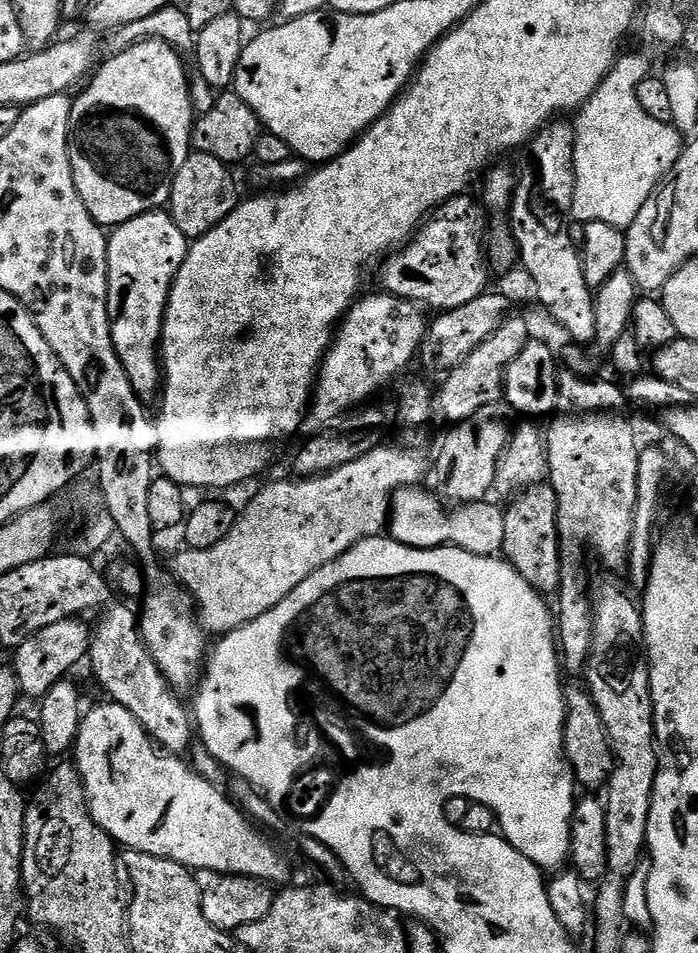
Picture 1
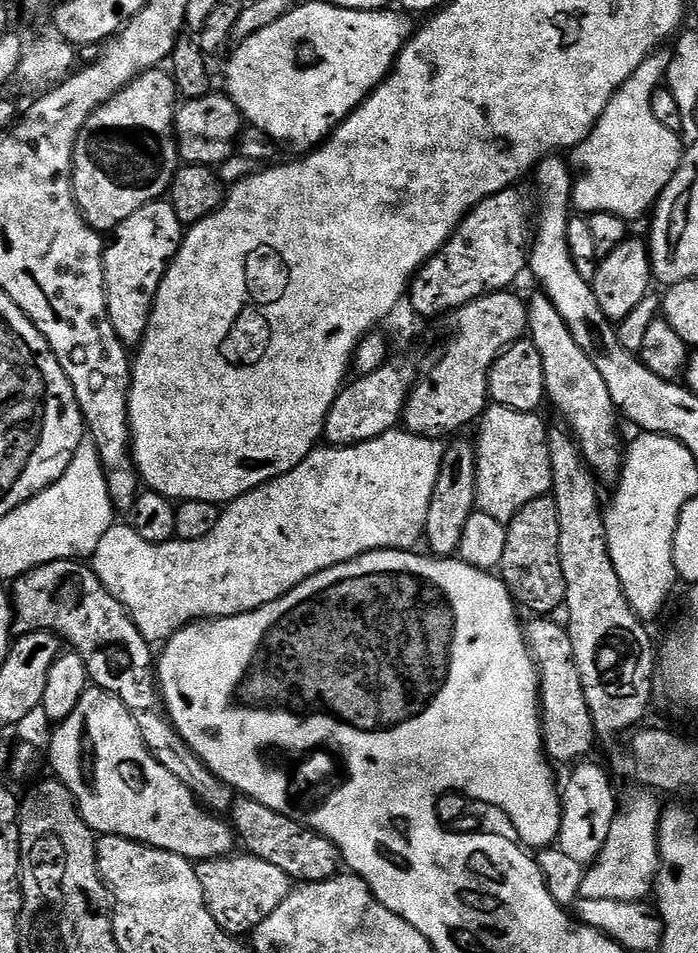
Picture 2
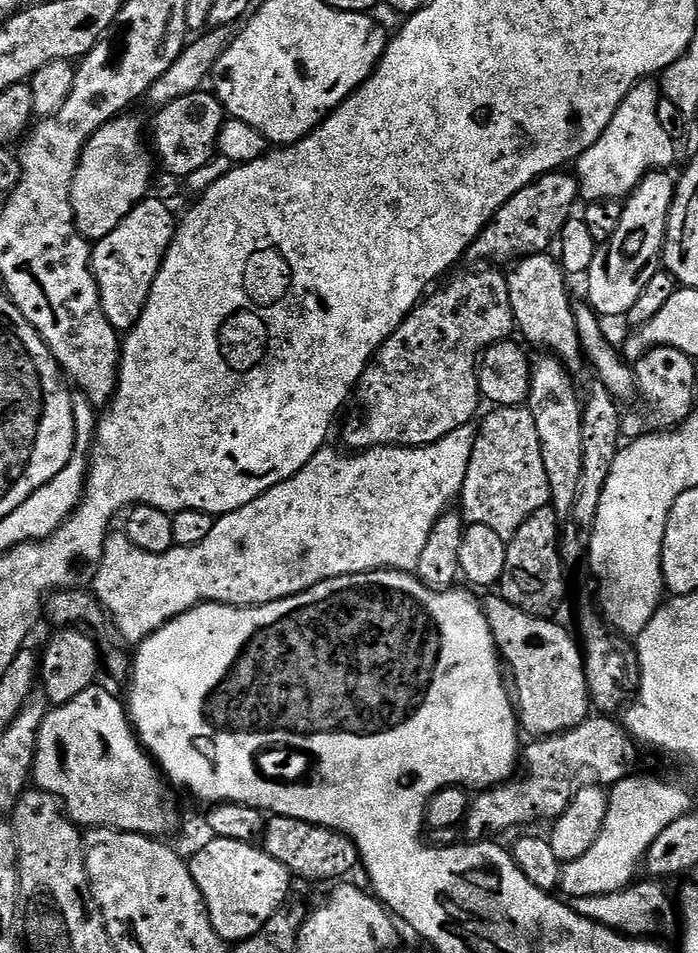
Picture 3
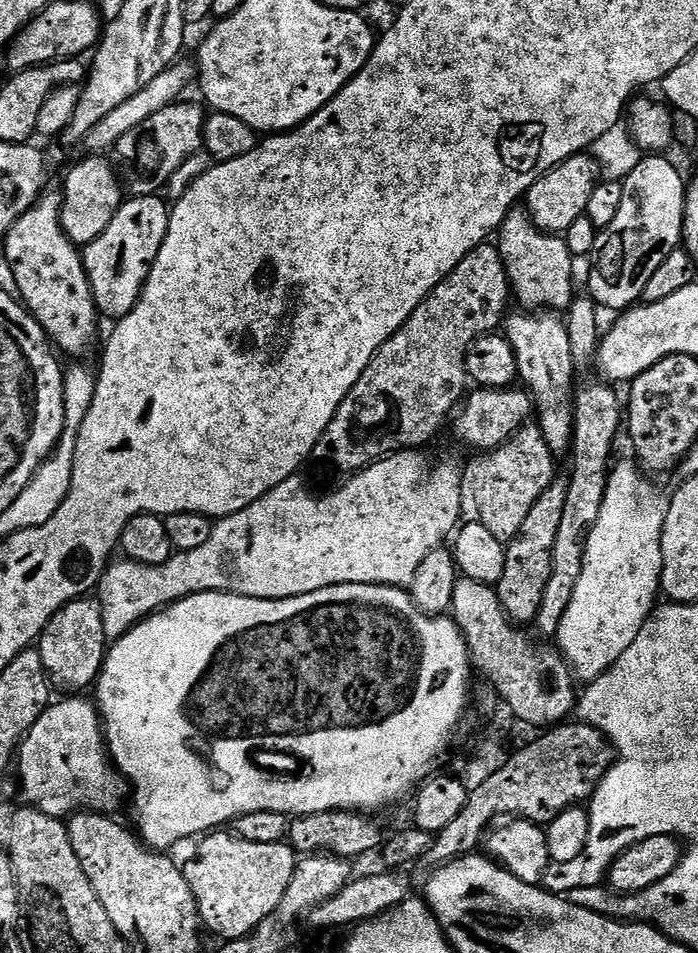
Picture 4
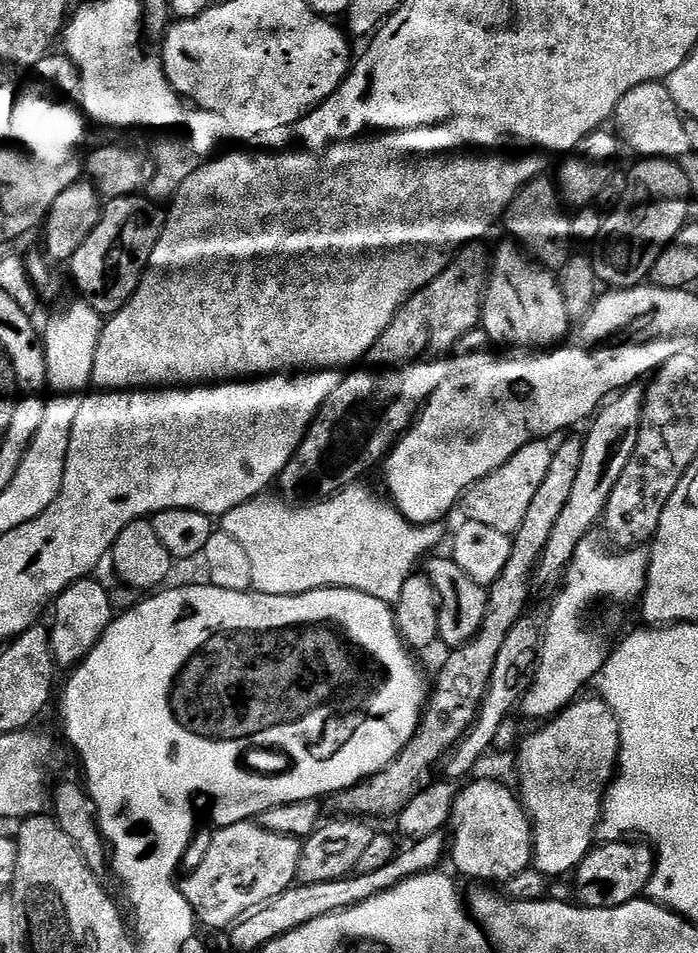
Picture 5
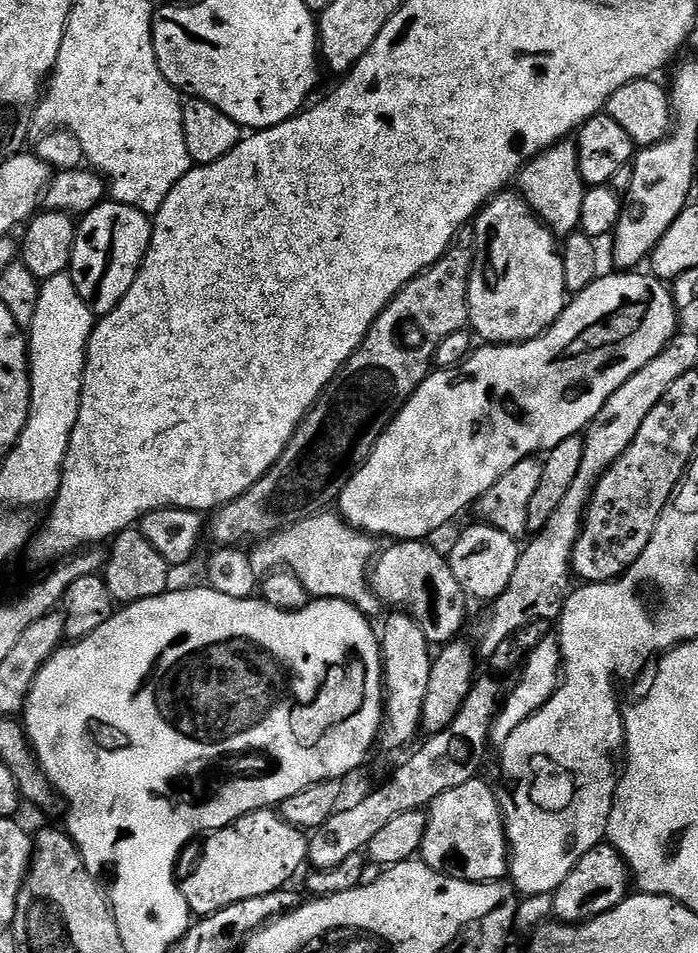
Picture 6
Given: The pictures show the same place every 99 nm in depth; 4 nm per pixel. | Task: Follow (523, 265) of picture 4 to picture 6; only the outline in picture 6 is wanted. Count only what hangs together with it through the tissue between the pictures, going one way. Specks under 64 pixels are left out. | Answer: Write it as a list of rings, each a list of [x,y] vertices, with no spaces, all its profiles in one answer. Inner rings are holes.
[[[561,142],[550,146],[544,152],[539,152],[516,175],[514,188],[553,236],[567,238],[579,229],[586,185],[584,179],[580,177],[575,143]]]

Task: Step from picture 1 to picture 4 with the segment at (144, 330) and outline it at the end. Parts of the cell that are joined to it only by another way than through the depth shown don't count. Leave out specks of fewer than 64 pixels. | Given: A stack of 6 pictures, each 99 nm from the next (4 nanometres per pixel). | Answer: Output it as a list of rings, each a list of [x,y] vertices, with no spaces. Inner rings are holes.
[[[159,195],[125,199],[110,226],[106,226],[106,230],[102,230],[102,234],[98,234],[98,238],[83,249],[84,269],[101,317],[119,318],[130,314],[140,301],[144,284],[158,258],[158,250],[162,250],[162,242],[166,242],[168,233],[170,208],[160,199]]]

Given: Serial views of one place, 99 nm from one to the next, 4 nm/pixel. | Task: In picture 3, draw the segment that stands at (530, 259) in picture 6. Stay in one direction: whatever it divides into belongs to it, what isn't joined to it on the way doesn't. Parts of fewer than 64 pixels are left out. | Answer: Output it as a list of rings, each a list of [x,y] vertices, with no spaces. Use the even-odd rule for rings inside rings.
[[[544,354],[532,366],[532,381],[530,382],[530,394],[526,401],[526,407],[532,412],[537,420],[538,437],[542,448],[543,465],[546,466],[546,473],[549,479],[551,496],[551,507],[557,513],[571,513],[574,502],[578,498],[578,486],[582,482],[582,407],[581,393],[576,393],[576,384],[564,361],[556,359],[551,354]]]

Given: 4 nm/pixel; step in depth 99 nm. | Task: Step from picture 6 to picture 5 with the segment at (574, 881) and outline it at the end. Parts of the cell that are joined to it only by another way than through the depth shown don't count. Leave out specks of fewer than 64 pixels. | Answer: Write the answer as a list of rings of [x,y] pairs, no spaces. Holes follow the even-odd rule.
[[[628,838],[597,843],[574,869],[577,896],[575,899],[585,908],[617,908],[631,900],[639,900],[648,892],[648,884],[652,880],[655,869],[656,854],[647,843],[633,842]]]

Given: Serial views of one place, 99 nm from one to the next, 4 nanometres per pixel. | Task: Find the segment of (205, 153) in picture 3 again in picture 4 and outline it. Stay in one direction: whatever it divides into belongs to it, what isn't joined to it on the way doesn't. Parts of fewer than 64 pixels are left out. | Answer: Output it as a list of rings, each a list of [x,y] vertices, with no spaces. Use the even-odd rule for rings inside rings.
[[[177,102],[158,110],[158,114],[150,114],[150,118],[134,126],[130,134],[118,138],[114,167],[129,197],[157,195],[167,185],[174,170],[204,148],[205,105],[184,103]]]

